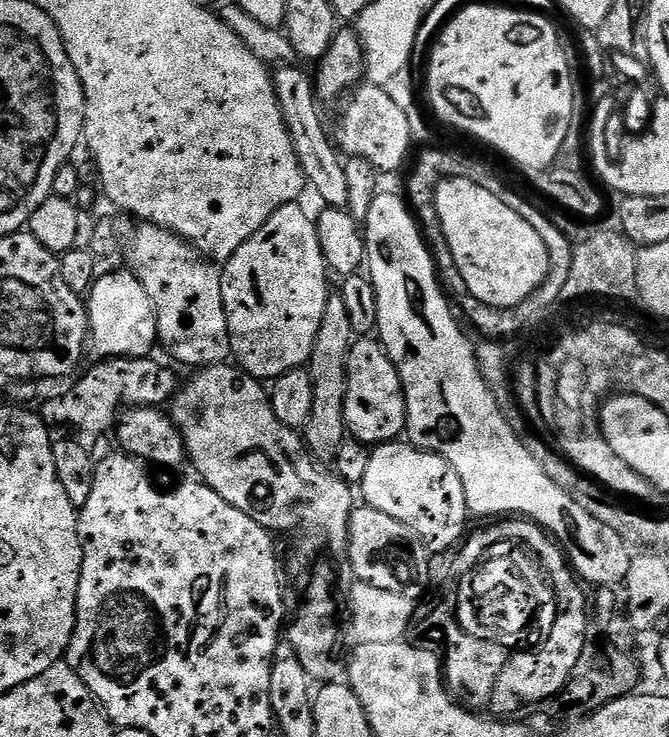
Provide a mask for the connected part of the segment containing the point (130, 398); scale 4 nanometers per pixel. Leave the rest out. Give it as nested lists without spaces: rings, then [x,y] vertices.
[[[147,356],[115,359],[101,359],[61,396],[52,396],[41,408],[38,415],[45,424],[77,428],[80,432],[104,432],[117,423],[121,411],[129,406],[160,408],[167,405],[178,391],[175,367],[167,368],[155,358]]]

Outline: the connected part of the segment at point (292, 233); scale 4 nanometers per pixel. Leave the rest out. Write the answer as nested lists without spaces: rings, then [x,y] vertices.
[[[294,203],[274,210],[263,226],[222,264],[222,302],[230,330],[232,356],[239,367],[261,382],[271,382],[277,376],[307,365],[314,350],[314,338],[318,338],[322,310],[326,310],[330,295],[330,273],[318,242],[315,219],[311,215],[308,217],[307,210],[300,207],[299,203]]]

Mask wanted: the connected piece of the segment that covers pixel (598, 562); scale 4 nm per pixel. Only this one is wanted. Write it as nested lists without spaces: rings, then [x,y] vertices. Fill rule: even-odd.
[[[384,191],[377,194],[370,206],[370,214],[362,222],[362,231],[366,276],[372,281],[375,292],[378,339],[394,362],[404,387],[404,401],[408,407],[407,439],[417,448],[437,452],[456,471],[458,478],[462,478],[462,490],[466,490],[468,511],[473,517],[504,518],[509,514],[519,514],[535,521],[555,537],[581,581],[589,580],[592,586],[623,585],[634,557],[624,545],[625,537],[598,522],[598,518],[590,515],[581,504],[574,502],[574,498],[570,498],[570,494],[566,494],[564,488],[553,482],[540,461],[530,454],[521,433],[511,428],[490,386],[483,380],[473,341],[468,341],[467,334],[456,321],[457,313],[436,275],[431,251],[405,197]]]

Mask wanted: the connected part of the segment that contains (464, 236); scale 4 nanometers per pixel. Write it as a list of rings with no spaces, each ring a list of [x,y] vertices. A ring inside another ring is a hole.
[[[450,176],[441,179],[436,186],[436,209],[442,230],[446,234],[446,242],[450,246],[450,254],[454,254],[454,262],[458,266],[458,274],[462,274],[462,282],[466,282],[466,290],[478,302],[491,304],[494,308],[513,308],[537,295],[544,288],[550,268],[546,245],[542,242],[537,228],[515,210],[510,210],[502,198],[490,194],[481,185],[468,181],[465,177]]]

